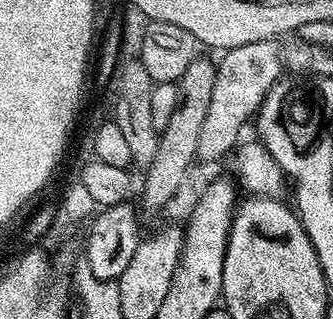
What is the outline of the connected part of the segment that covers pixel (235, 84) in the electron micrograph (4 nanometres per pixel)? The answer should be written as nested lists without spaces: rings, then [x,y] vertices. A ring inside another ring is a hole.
[[[277,39],[248,42],[244,46],[227,48],[217,57],[214,73],[216,86],[212,86],[212,103],[208,106],[208,115],[204,118],[204,127],[200,129],[197,159],[218,160],[239,147],[243,139],[242,127],[253,121],[258,107],[266,95],[284,76],[284,52]]]

